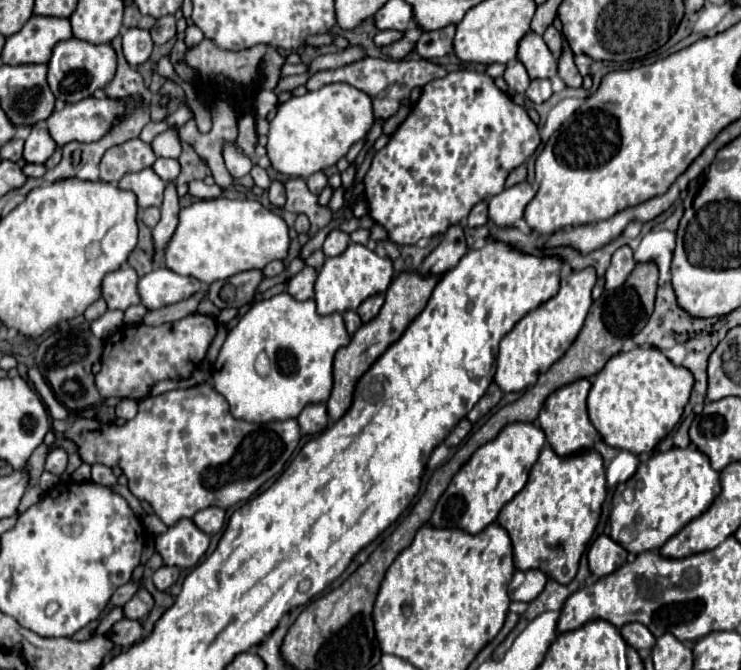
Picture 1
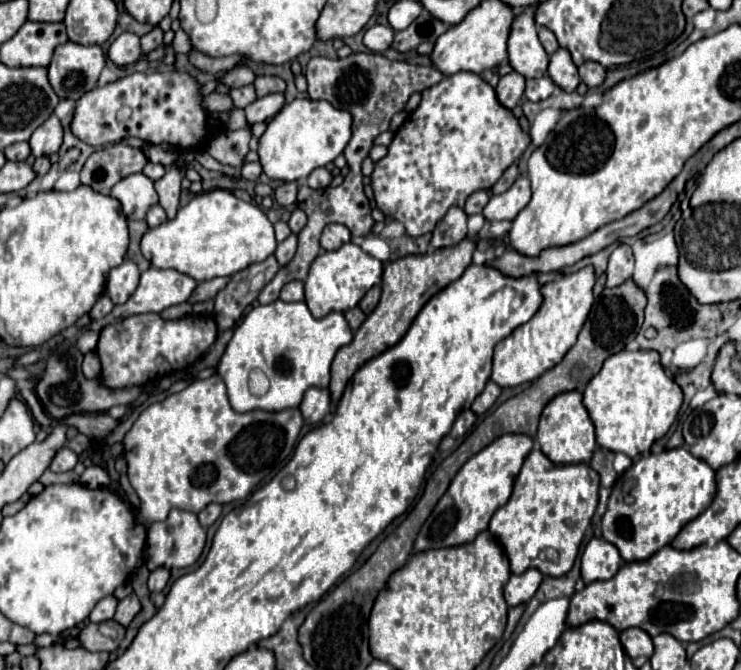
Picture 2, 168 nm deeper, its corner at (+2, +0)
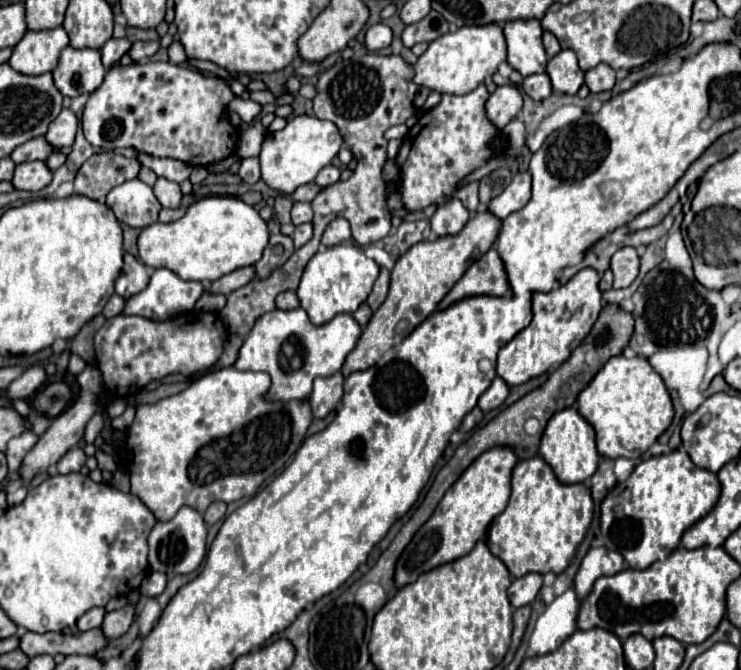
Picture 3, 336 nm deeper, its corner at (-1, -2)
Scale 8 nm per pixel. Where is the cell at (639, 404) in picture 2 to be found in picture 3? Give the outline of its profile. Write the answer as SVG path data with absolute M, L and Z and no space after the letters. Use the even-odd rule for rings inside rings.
M616 355L606 361L606 365L596 373L596 377L580 391L578 395L578 413L594 427L596 431L596 447L602 457L626 457L626 459L638 459L646 449L668 429L674 417L672 401L668 395L668 389L662 381L662 377L650 367L650 363L644 357L632 357L626 359L622 355Z

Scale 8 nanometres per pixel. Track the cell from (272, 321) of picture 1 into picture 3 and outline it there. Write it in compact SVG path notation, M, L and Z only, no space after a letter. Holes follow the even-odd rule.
M302 307L292 311L274 309L256 321L254 329L244 339L234 367L268 373L272 377L272 387L266 395L270 401L308 399L316 377L328 377L342 369L348 353L356 347L360 333L360 325L350 313L338 313L332 321L316 327Z

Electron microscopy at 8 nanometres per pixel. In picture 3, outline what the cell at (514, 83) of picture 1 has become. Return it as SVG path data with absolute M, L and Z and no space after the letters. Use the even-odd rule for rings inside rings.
M502 85L486 101L486 117L496 129L504 129L522 109L522 95L516 87Z

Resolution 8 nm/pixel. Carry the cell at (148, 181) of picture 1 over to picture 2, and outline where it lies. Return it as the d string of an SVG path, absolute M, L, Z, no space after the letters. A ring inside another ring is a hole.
M135 173L121 179L111 189L111 195L121 201L127 219L145 219L147 209L157 205L159 201L153 181L143 173Z

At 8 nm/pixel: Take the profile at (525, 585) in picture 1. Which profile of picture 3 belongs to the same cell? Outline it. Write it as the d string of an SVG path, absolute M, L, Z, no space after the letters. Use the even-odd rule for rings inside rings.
M528 573L520 579L512 579L512 585L508 587L508 599L514 607L522 607L534 601L542 587L542 575L540 573Z

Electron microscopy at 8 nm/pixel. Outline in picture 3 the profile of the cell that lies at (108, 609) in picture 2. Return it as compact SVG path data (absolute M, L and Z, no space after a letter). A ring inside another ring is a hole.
M94 607L94 609L86 611L86 613L78 619L76 629L78 629L80 633L84 633L84 631L90 631L90 629L94 629L94 627L100 627L104 615L106 615L106 611L104 611L102 607Z

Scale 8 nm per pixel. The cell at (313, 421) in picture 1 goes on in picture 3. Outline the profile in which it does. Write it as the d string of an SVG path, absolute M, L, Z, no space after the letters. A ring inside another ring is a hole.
M342 373L314 379L314 391L310 395L310 405L312 405L312 413L316 419L322 419L330 411L336 409L338 401L342 399L342 393L344 393L342 387L344 387L344 375Z

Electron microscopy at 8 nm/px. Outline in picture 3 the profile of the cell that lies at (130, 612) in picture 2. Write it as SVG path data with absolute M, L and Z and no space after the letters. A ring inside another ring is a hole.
M126 605L118 611L112 611L112 613L106 613L102 625L100 625L100 631L102 635L110 641L110 639L116 639L120 635L124 635L128 631L128 627L132 625L134 621L134 607L132 605Z

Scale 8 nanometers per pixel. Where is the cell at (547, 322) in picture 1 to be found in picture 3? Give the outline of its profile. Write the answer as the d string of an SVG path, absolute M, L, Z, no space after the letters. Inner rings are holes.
M582 269L566 285L550 293L532 295L532 323L498 353L498 375L510 387L526 383L562 365L582 343L602 311L602 293L598 289L598 281L600 275L594 269Z

